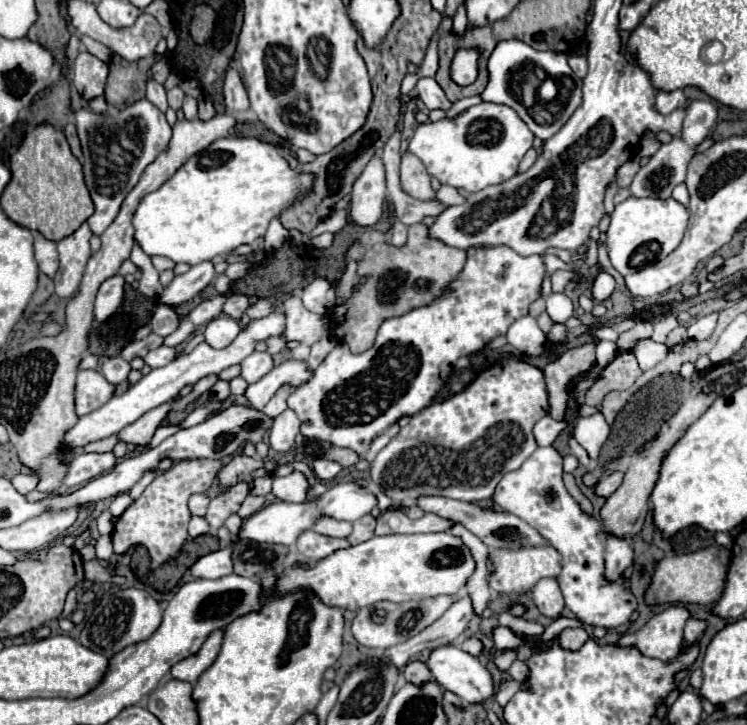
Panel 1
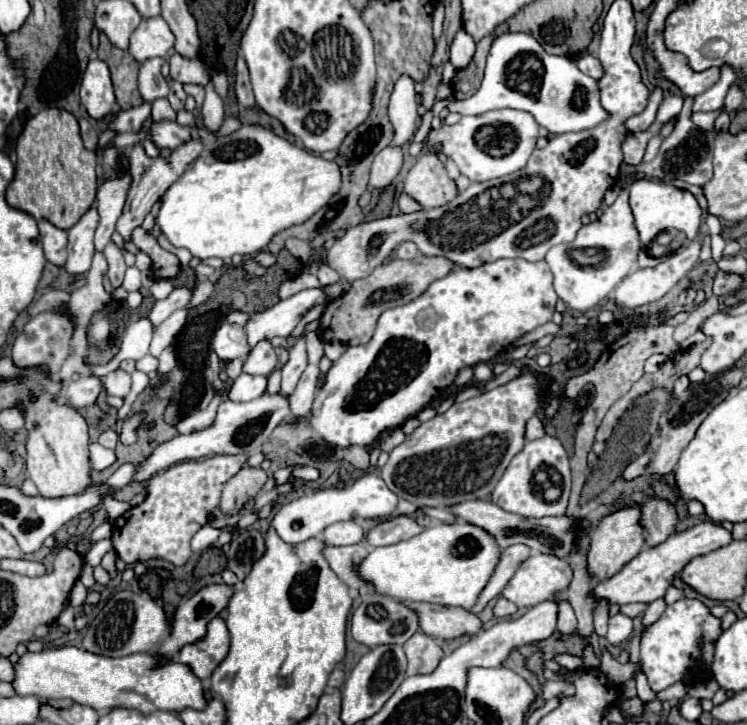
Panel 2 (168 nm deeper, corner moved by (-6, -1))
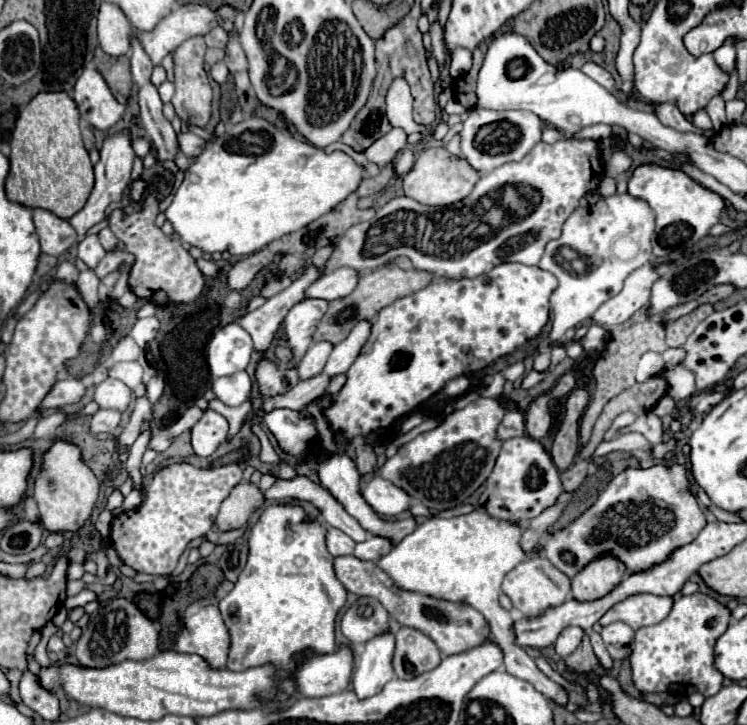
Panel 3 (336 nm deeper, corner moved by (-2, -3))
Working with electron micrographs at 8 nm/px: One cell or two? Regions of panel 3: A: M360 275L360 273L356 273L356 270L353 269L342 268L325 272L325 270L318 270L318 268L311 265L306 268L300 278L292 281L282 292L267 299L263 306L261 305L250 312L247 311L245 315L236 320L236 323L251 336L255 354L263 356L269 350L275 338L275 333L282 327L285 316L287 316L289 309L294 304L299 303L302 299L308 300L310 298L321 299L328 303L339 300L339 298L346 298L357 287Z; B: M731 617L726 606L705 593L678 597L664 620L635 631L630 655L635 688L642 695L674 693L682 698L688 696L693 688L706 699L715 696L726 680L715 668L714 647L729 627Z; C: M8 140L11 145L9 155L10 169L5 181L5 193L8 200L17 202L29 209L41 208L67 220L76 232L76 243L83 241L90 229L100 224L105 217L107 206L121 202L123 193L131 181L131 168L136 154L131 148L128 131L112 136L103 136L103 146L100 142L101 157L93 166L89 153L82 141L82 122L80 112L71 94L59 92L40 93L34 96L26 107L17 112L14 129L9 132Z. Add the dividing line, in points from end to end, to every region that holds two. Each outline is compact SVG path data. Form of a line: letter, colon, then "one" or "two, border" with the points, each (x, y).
A: two, border (325, 272), (303, 292), (304, 298)
B: one
C: two, border (94, 166), (92, 190), (84, 204), (68, 221)

